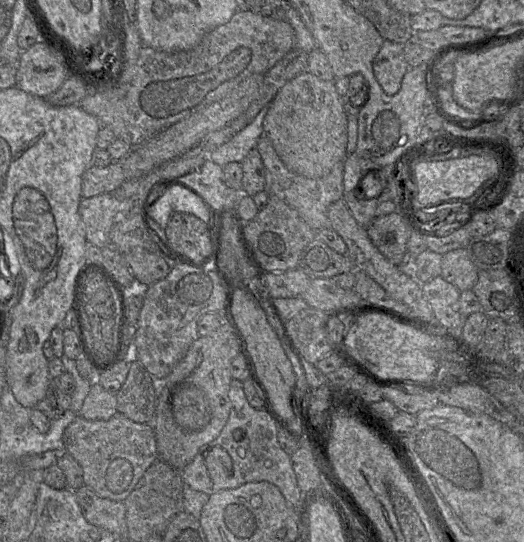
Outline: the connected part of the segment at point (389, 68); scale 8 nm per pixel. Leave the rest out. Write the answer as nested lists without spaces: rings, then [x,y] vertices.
[[[384,40],[373,61],[373,73],[387,95],[396,94],[410,66],[405,59],[404,44]]]

